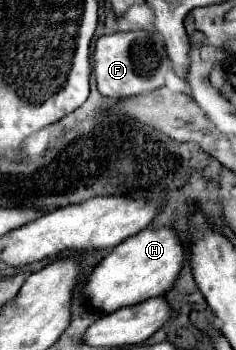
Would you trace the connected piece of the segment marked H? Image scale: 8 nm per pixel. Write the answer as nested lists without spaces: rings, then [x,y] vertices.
[[[142,229],[134,237],[128,237],[120,245],[116,245],[102,261],[94,267],[92,275],[86,279],[86,297],[92,307],[102,313],[112,313],[120,307],[142,303],[150,297],[166,295],[184,265],[184,245],[176,233],[176,229]]]

